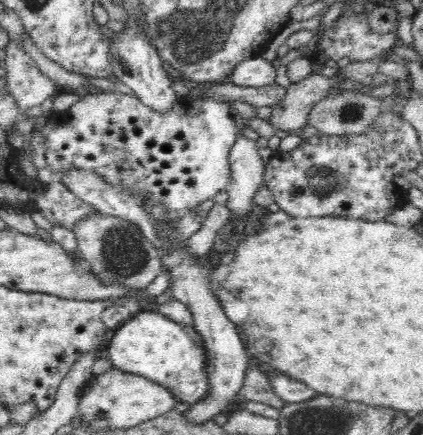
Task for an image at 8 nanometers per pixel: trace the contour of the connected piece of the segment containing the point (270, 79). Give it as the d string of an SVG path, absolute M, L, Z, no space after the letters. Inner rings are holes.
M259 56L238 64L228 80L237 86L261 88L275 84L276 77L276 68L274 68L273 62L268 62Z

